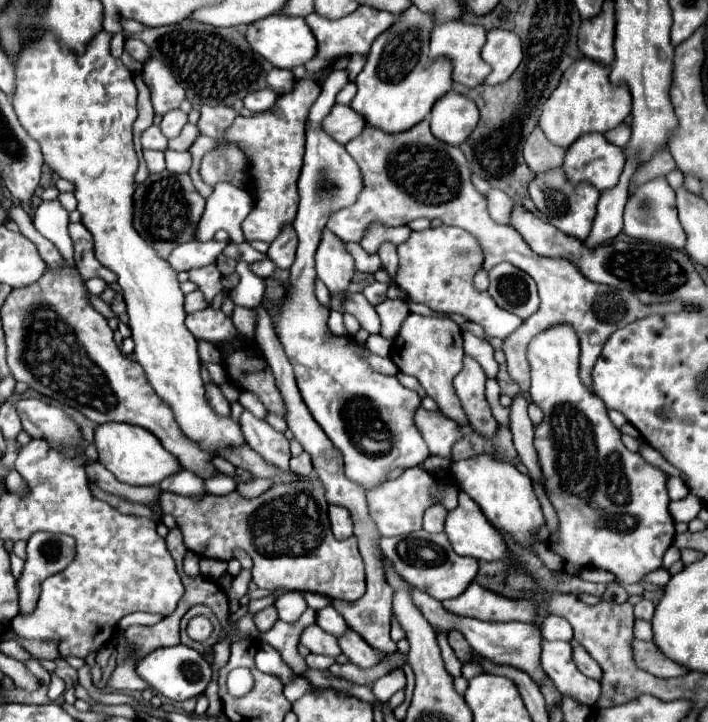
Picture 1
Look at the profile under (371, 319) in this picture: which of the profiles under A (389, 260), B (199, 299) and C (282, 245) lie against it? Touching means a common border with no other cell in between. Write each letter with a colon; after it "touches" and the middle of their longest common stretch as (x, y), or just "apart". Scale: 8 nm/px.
A: apart
B: apart
C: apart

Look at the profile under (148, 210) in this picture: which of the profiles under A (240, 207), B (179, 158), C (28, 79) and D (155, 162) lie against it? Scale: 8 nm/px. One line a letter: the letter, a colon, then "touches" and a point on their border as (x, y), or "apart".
A: touches (200, 219)
B: touches (176, 171)
C: touches (138, 232)
D: touches (157, 172)

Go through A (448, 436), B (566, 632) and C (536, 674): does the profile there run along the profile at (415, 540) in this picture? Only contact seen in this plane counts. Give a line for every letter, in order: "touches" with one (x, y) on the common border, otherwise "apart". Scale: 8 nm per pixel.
A: apart
B: apart
C: touches (427, 594)

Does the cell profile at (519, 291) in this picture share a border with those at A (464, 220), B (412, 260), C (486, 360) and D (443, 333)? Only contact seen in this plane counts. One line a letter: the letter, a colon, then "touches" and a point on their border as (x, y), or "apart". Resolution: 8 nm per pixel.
A: touches (527, 275)
B: touches (503, 308)
C: apart
D: apart

